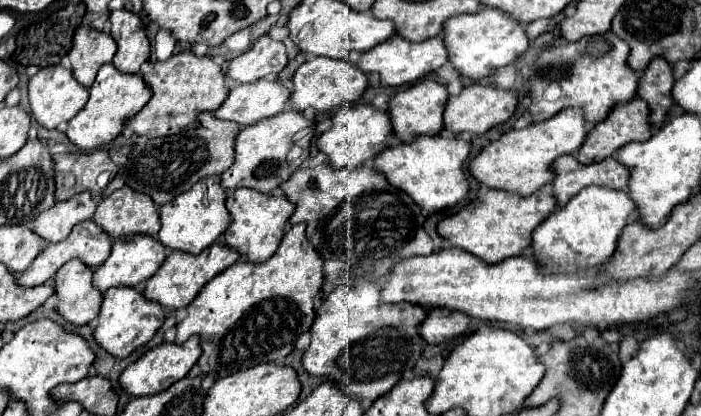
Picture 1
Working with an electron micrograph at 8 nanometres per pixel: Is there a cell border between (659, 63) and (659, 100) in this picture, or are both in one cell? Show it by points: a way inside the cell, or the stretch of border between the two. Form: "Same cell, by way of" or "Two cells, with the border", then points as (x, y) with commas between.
Same cell, by way of (646, 87)

